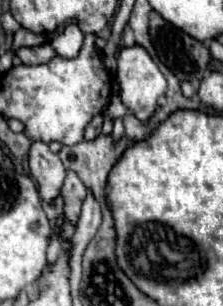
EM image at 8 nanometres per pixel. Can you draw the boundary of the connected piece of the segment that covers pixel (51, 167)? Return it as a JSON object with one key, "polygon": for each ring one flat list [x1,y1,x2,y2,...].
{"polygon":[[33,142,29,150,29,170,39,184,39,194,45,202,53,202,59,196,59,188,67,176,67,170,57,154,49,150,45,142]]}

